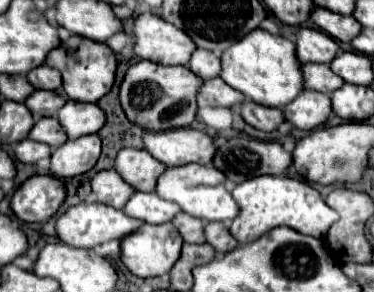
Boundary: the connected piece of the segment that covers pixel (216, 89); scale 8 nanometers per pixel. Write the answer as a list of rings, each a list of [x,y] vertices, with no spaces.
[[[212,78],[212,80],[202,80],[202,86],[198,90],[198,106],[234,106],[236,102],[240,104],[244,94],[238,90],[230,88],[222,78]]]

